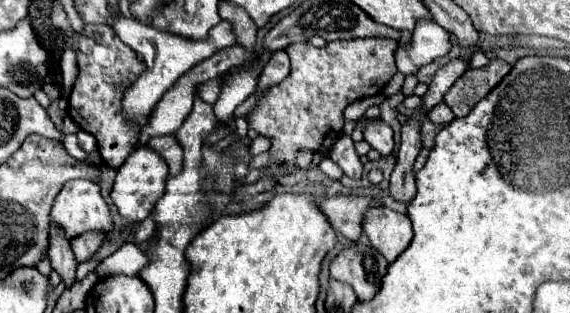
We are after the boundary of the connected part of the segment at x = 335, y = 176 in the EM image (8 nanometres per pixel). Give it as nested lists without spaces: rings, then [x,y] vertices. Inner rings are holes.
[[[326,157],[320,162],[320,170],[322,170],[328,178],[332,178],[332,180],[340,180],[340,178],[344,176],[344,172],[330,157]]]

